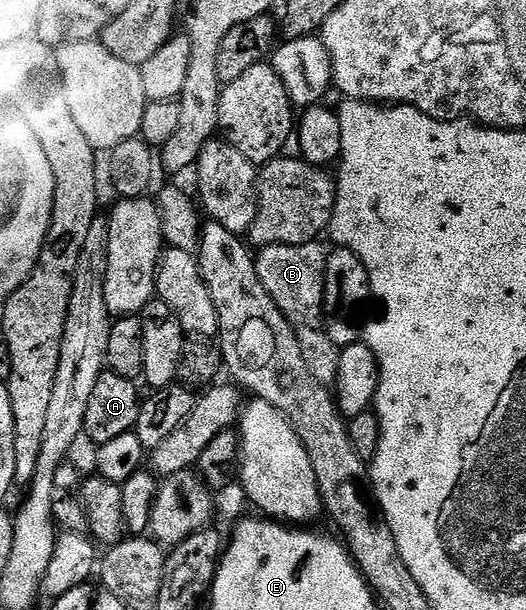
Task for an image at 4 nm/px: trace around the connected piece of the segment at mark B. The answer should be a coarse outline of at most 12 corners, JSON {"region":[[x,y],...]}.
{"region":[[275,244],[258,278],[297,335],[310,373],[332,386],[340,349],[324,328],[328,252]]}

